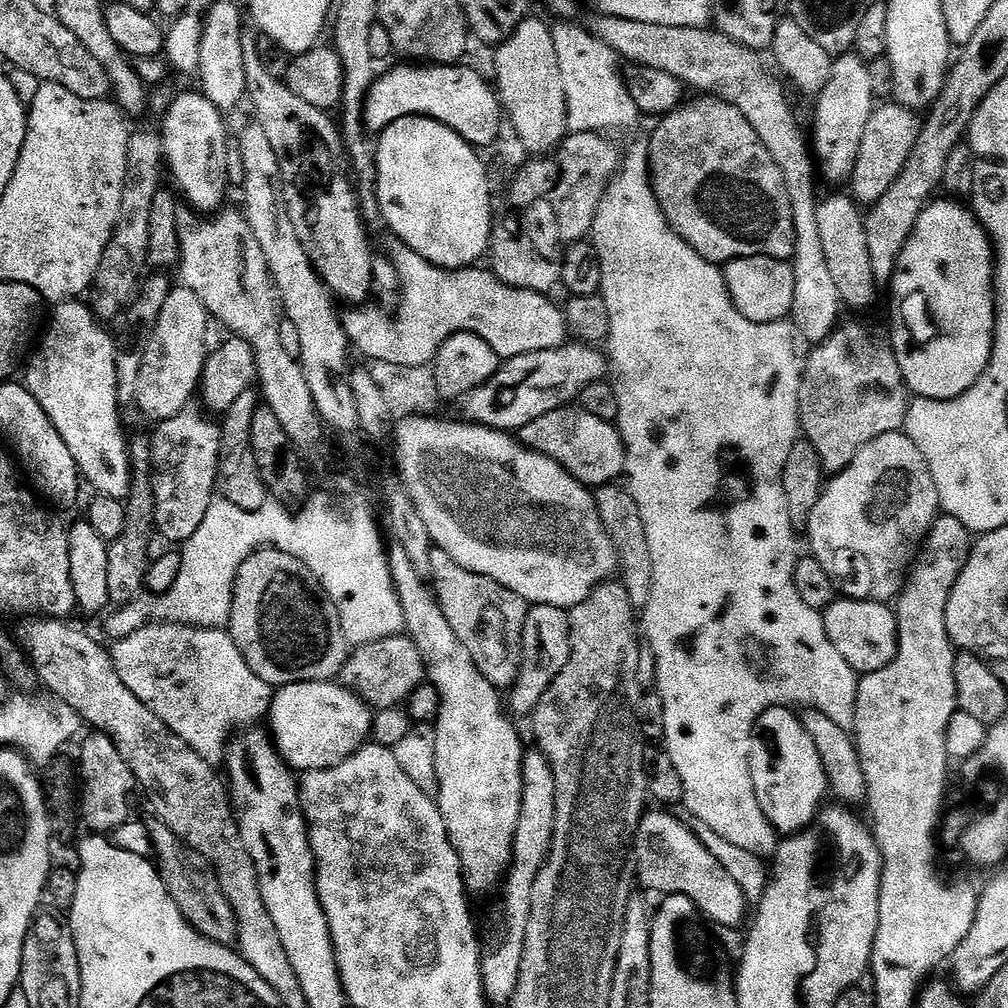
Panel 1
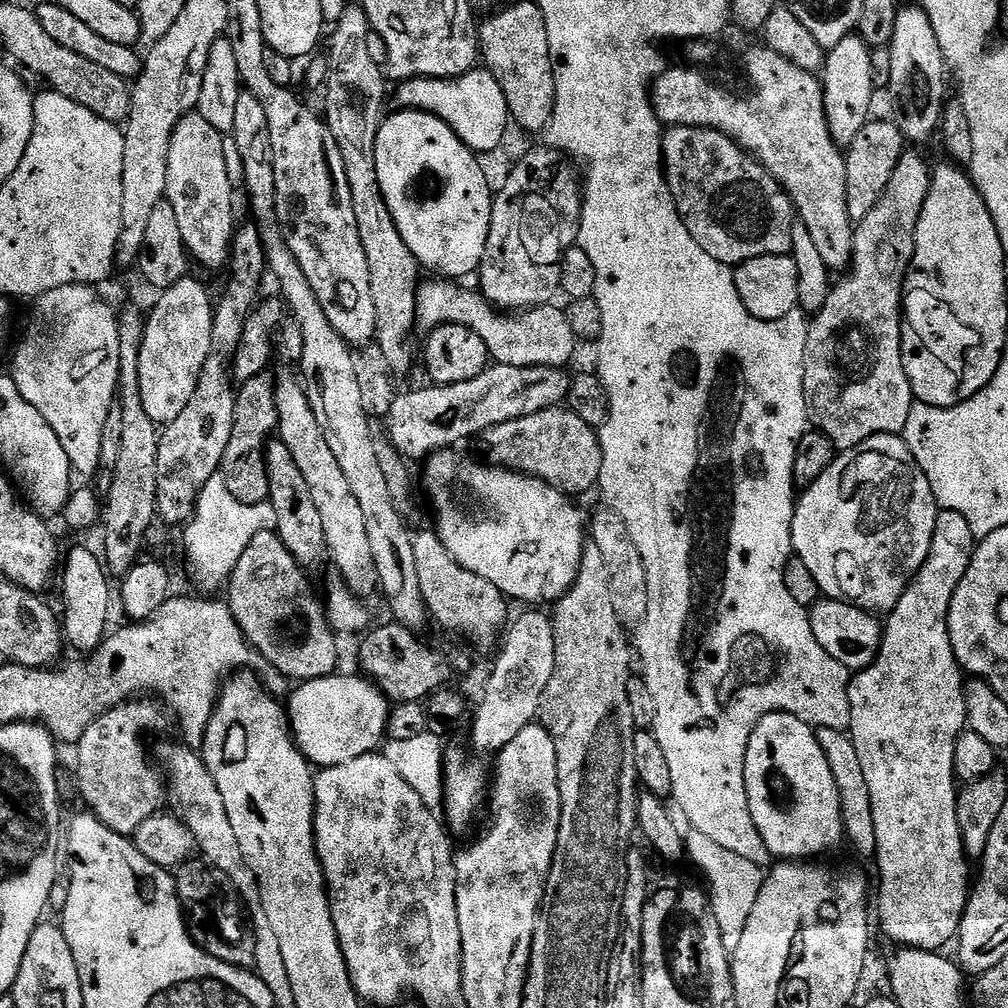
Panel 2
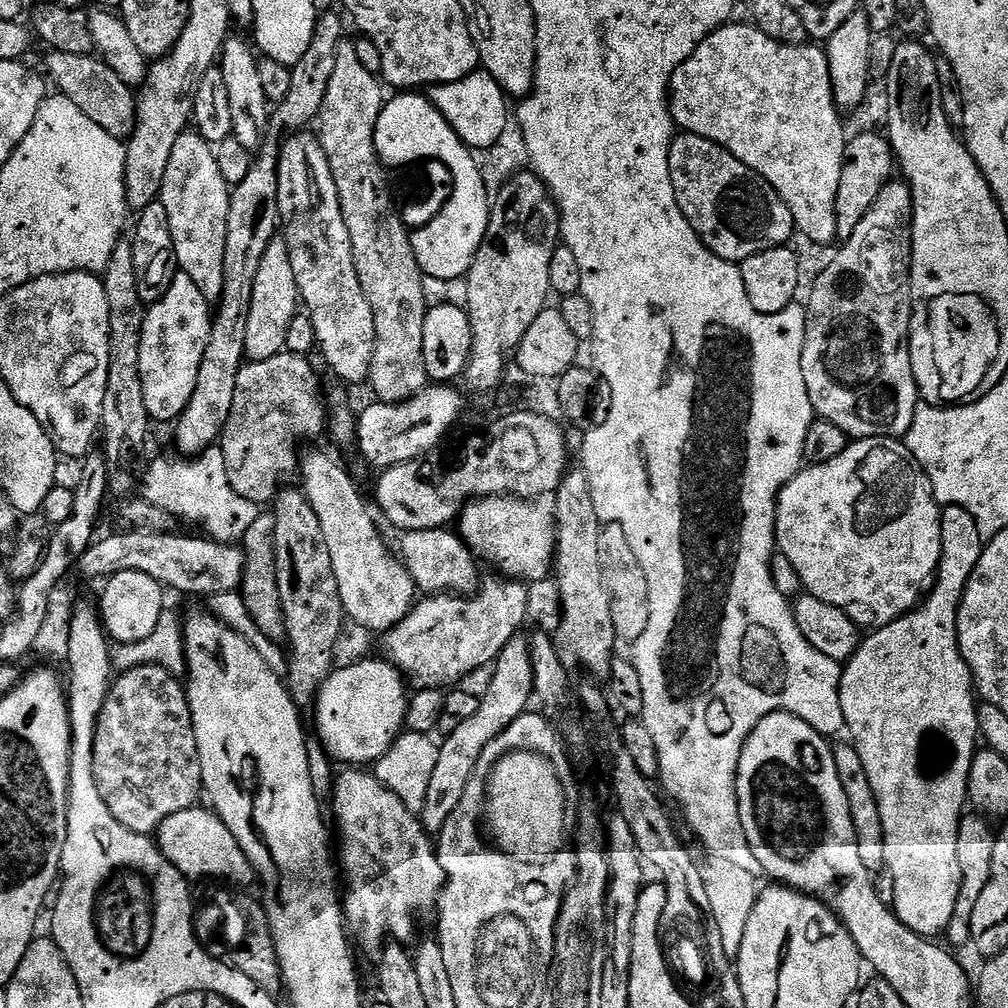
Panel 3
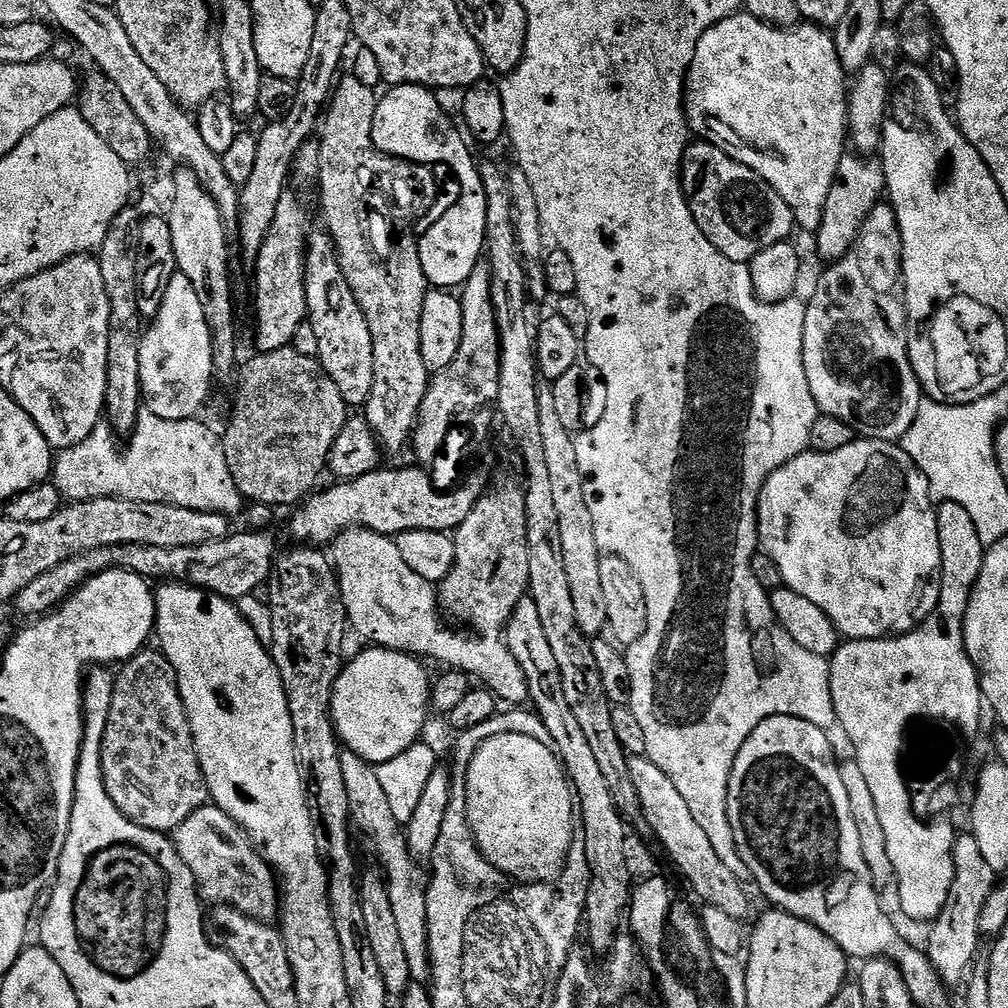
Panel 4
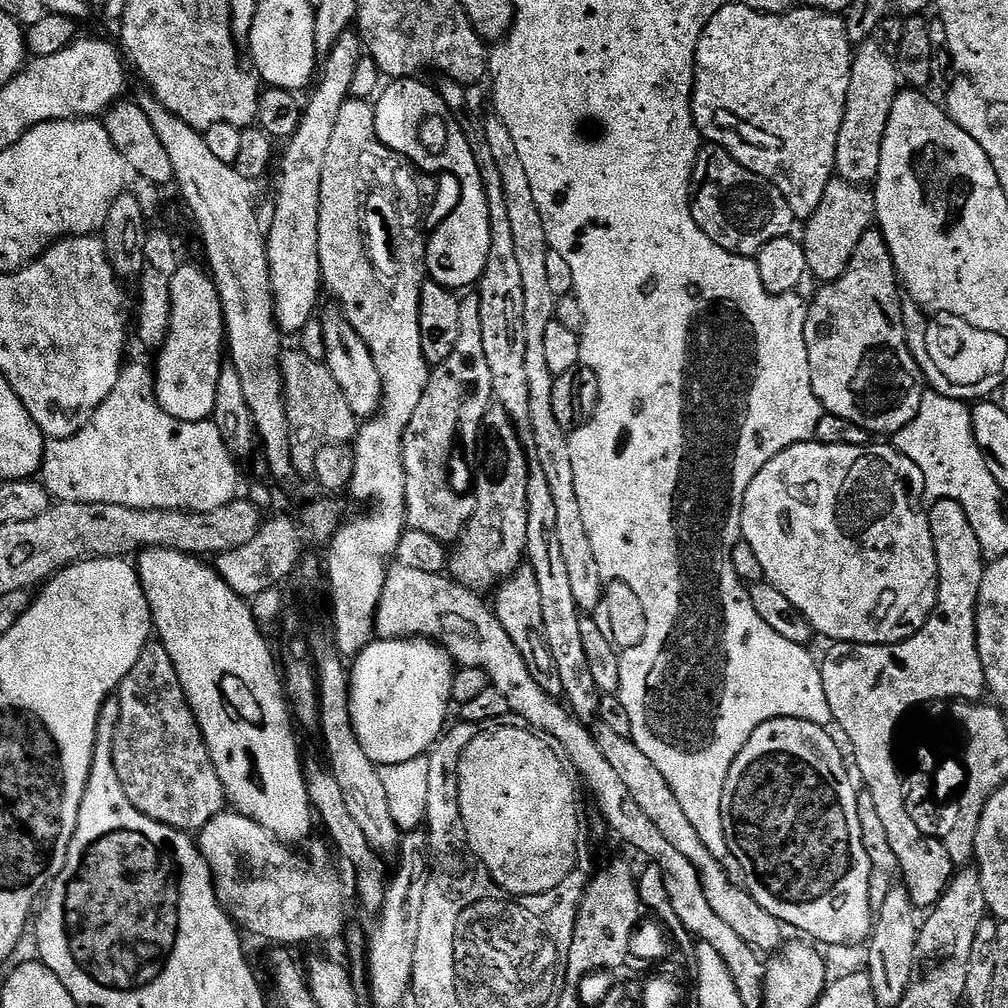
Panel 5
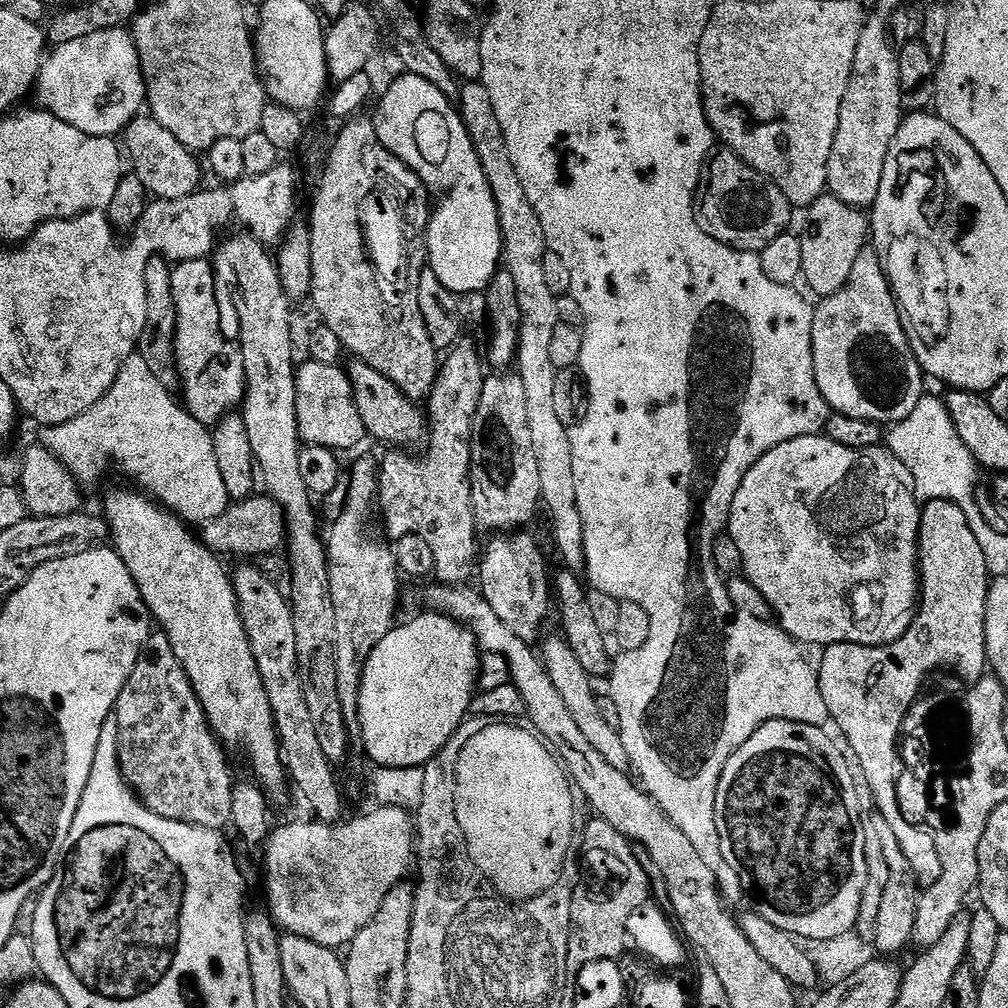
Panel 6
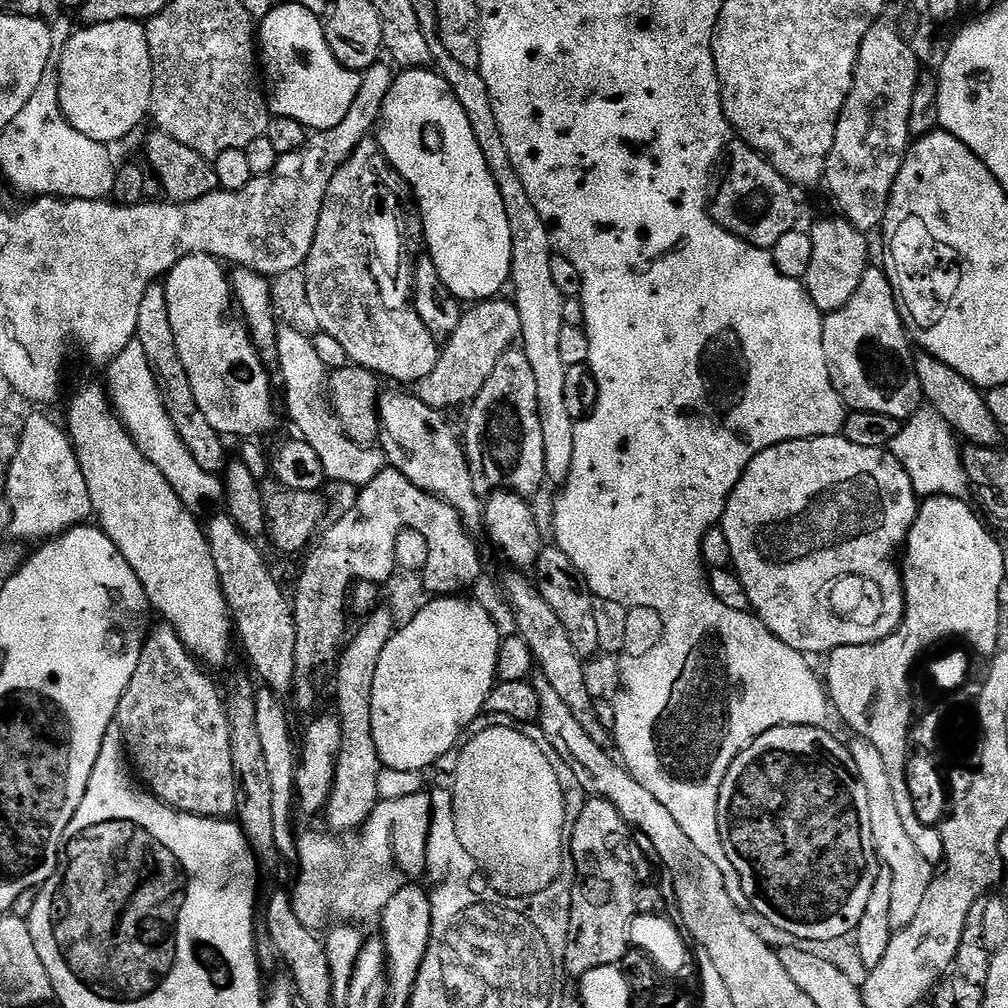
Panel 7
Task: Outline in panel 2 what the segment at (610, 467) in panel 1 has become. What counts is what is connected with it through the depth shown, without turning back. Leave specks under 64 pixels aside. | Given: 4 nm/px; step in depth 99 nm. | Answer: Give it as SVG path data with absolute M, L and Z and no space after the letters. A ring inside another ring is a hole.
M552 406L532 415L502 422L498 426L490 426L480 433L478 440L484 443L487 463L495 464L497 468L509 468L524 475L537 476L568 495L578 496L590 489L593 491L599 483L602 466L599 433L566 406Z

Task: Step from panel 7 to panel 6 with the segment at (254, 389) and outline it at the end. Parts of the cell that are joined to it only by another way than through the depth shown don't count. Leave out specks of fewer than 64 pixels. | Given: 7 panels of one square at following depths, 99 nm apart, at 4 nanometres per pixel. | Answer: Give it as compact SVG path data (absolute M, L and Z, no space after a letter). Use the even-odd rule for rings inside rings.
M207 259L181 260L173 267L176 307L176 368L180 372L182 403L188 413L206 426L215 425L243 401L246 388L244 359L228 345L220 329L220 304L216 301L218 281Z

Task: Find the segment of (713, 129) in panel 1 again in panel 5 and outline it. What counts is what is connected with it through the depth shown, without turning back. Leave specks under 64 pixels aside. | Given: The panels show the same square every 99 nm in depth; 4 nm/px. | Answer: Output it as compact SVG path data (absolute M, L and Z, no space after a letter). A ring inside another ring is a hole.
M705 143L700 149L696 165L692 171L692 195L690 197L692 217L698 222L700 229L722 250L732 252L736 256L755 257L756 253L766 246L766 242L774 242L774 238L792 236L794 217L790 210L790 202L782 198L782 194L768 180L763 180L758 174L746 170L726 150L717 144Z

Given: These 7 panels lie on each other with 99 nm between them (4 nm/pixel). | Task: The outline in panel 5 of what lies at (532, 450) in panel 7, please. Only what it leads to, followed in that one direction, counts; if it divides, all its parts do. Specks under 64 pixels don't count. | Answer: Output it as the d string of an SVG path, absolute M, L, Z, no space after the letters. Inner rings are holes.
M498 406L486 410L476 435L474 451L476 505L470 522L455 545L456 553L451 553L450 575L470 591L488 594L514 575L526 560L526 482L530 456L516 436L516 427L510 414Z

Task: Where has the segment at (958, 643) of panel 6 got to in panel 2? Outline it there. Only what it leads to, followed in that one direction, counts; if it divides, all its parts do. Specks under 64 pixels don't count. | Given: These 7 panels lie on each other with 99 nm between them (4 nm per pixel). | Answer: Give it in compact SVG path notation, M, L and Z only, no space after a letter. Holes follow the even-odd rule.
M937 511L936 525L934 526L934 542L930 542L930 554L926 562L916 571L916 577L908 583L908 588L898 598L896 607L887 613L886 623L883 625L884 637L880 643L880 653L874 658L870 666L859 669L851 677L848 686L850 698L850 722L852 727L850 735L854 742L854 750L858 750L858 758L862 761L862 774L866 774L866 786L870 789L870 806L874 806L874 830L878 834L878 846L874 863L880 867L880 928L894 940L894 944L905 948L921 948L927 952L944 950L948 943L957 939L960 923L964 917L964 911L968 905L970 895L970 880L968 884L968 867L970 861L964 852L962 834L958 826L958 814L956 813L956 797L958 795L958 781L956 767L954 766L954 746L958 746L958 738L966 731L968 715L966 714L966 698L964 686L965 673L954 654L954 646L950 642L950 630L948 629L948 611L954 590L958 590L958 582L970 570L972 555L976 553L978 537L970 530L970 522L962 518L957 512Z

